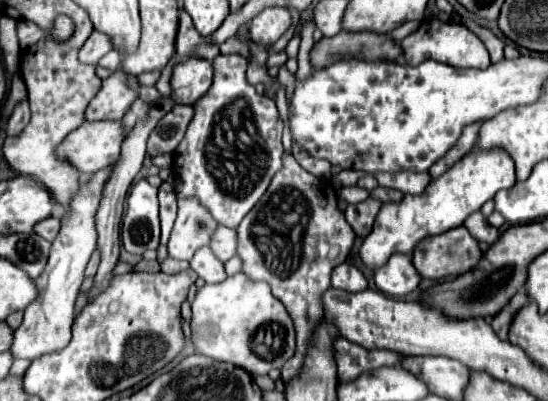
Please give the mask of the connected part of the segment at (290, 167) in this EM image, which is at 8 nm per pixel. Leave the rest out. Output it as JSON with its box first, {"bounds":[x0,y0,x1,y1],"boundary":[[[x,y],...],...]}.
{"bounds":[237,151,355,381],"boundary":[[[287,151],[283,153],[283,167],[271,179],[259,205],[243,217],[237,233],[237,255],[243,259],[243,273],[255,281],[267,281],[275,297],[287,305],[295,323],[297,351],[281,369],[283,381],[289,381],[301,369],[307,341],[323,317],[321,295],[331,287],[331,271],[347,259],[355,233],[337,205],[337,195],[331,183],[307,173]]]}

